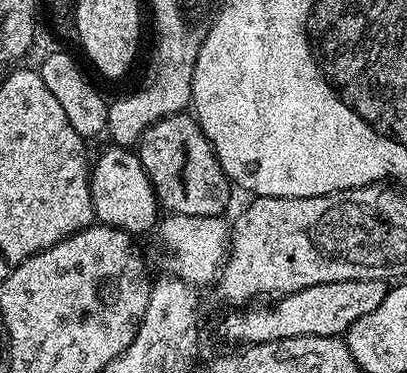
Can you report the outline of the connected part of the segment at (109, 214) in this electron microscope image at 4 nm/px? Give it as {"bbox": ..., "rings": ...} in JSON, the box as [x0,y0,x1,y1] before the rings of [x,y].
{"bbox":[89,144,159,235],"rings":[[[110,144],[92,162],[89,171],[89,186],[93,200],[93,212],[96,220],[124,233],[138,235],[156,226],[159,221],[159,206],[153,184],[149,181],[143,163],[132,148]]]}

